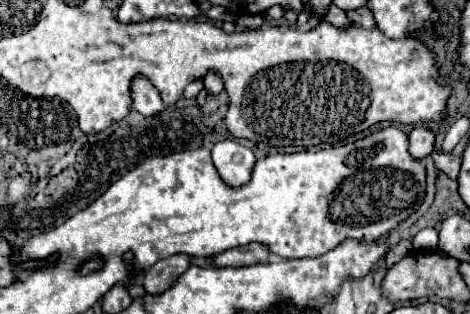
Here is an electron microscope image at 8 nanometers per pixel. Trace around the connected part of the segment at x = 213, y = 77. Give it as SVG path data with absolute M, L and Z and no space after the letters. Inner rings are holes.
M210 71L206 75L206 79L204 79L204 89L206 89L208 95L220 95L224 91L224 85L220 81L220 75L216 75L216 73Z

